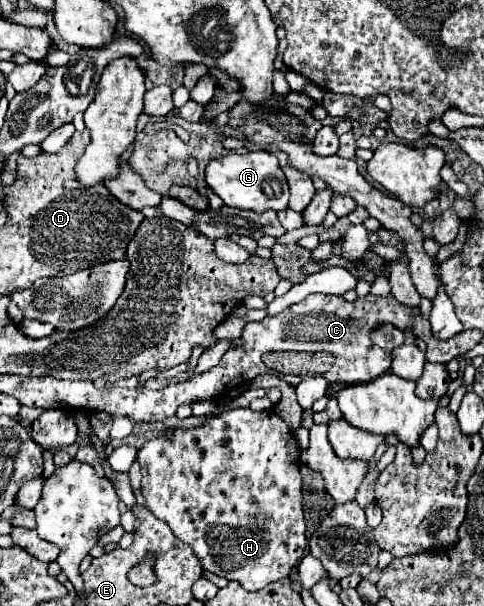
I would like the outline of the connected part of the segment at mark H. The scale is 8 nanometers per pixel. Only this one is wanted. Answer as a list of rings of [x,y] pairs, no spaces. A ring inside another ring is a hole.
[[[234,408],[230,412],[222,412],[218,416],[208,418],[202,426],[196,428],[176,428],[172,438],[158,436],[148,440],[140,452],[138,452],[138,462],[142,466],[142,496],[146,498],[146,508],[166,522],[174,536],[180,538],[182,542],[190,544],[194,554],[198,556],[200,564],[204,570],[214,572],[216,576],[222,576],[226,580],[238,582],[244,590],[258,590],[270,584],[272,580],[280,580],[292,572],[296,562],[302,558],[304,548],[306,548],[306,524],[304,524],[304,512],[302,512],[302,478],[300,478],[300,448],[298,442],[290,430],[290,426],[274,412],[274,410],[264,410],[264,412],[254,412],[250,408]]]

